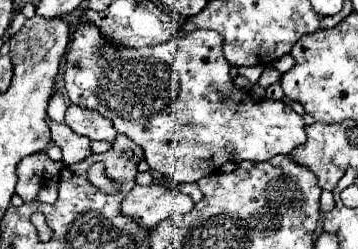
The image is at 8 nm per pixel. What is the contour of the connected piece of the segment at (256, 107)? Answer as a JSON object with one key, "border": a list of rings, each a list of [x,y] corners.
{"border":[[[81,22],[73,32],[71,48],[65,56],[63,80],[67,98],[81,108],[91,108],[109,118],[117,132],[129,136],[143,148],[151,170],[165,174],[173,182],[197,182],[203,176],[217,172],[227,162],[263,162],[277,154],[289,154],[301,146],[305,136],[303,118],[285,102],[263,100],[253,102],[247,90],[231,82],[231,64],[223,56],[223,36],[211,30],[179,32],[163,44],[143,48],[119,48],[111,44],[101,30],[91,22]]]}

